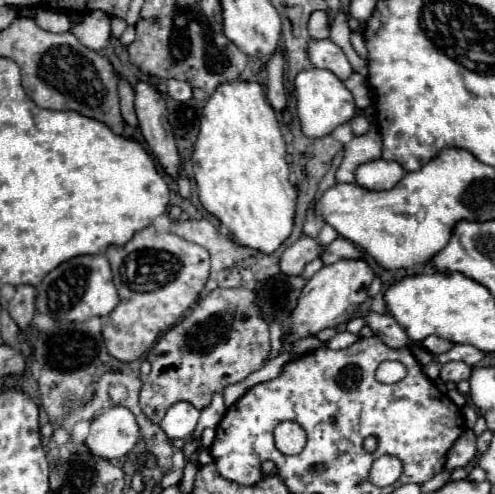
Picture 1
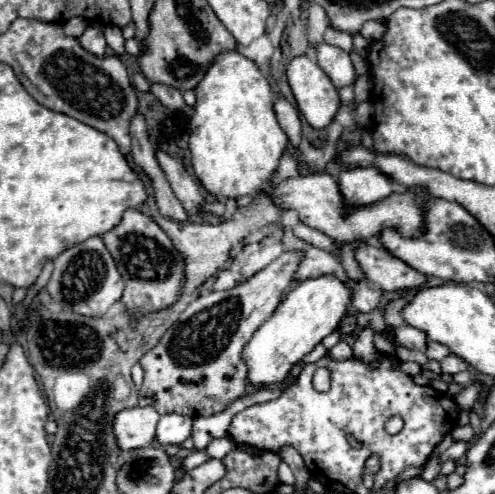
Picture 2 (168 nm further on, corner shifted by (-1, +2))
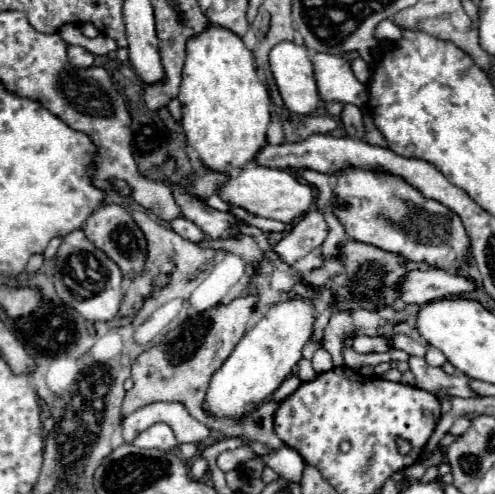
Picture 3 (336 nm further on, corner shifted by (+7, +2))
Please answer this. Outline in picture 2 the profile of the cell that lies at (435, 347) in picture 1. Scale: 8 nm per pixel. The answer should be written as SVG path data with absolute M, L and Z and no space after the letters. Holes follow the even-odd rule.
M412 326L394 328L392 330L392 340L396 340L396 344L404 344L404 348L416 348L416 350L426 348L426 334L412 328Z

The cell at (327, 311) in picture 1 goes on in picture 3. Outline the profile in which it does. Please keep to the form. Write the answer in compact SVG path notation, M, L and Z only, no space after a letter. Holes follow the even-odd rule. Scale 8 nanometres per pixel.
M290 298L272 304L212 376L204 410L212 416L238 418L266 400L302 358L304 344L314 334L314 324L316 306L310 298Z

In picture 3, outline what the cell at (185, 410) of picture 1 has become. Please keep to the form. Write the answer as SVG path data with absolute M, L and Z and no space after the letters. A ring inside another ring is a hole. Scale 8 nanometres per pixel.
M154 424L152 428L144 430L136 440L136 446L140 448L158 448L158 450L172 450L178 446L178 440L168 424Z

